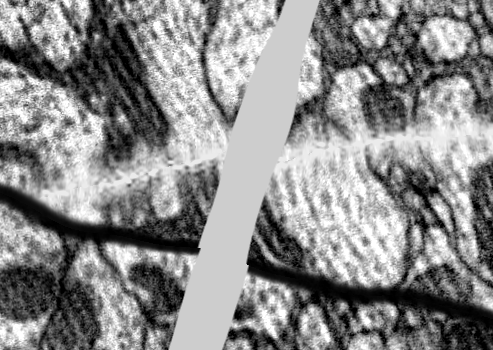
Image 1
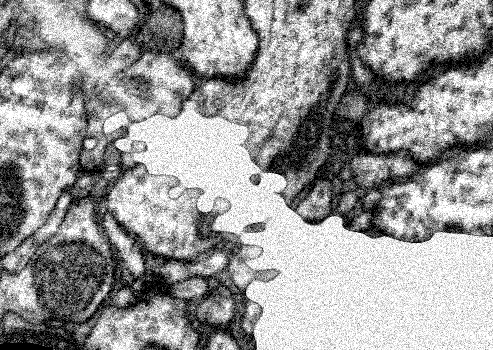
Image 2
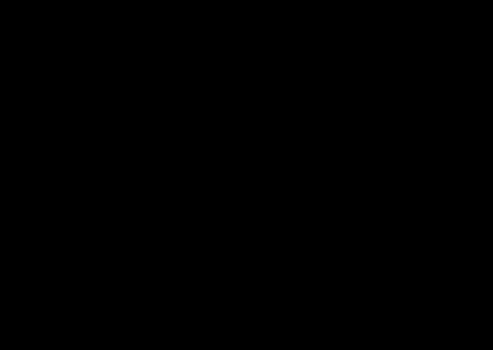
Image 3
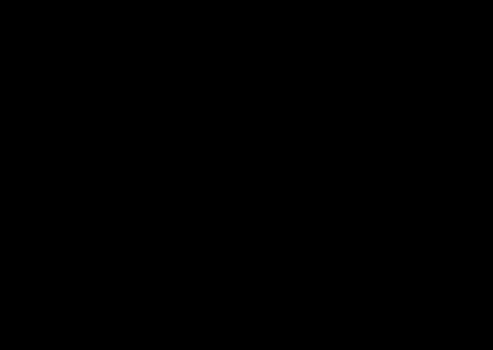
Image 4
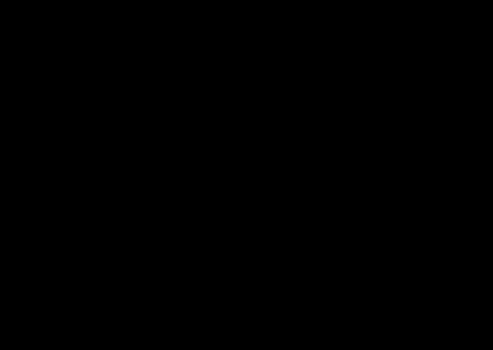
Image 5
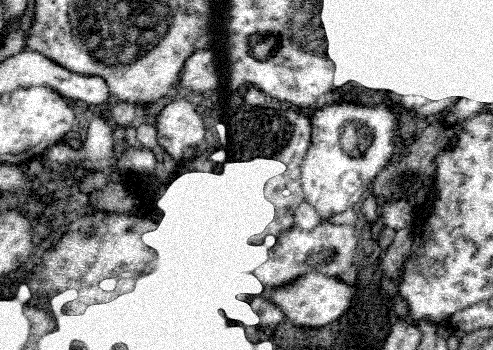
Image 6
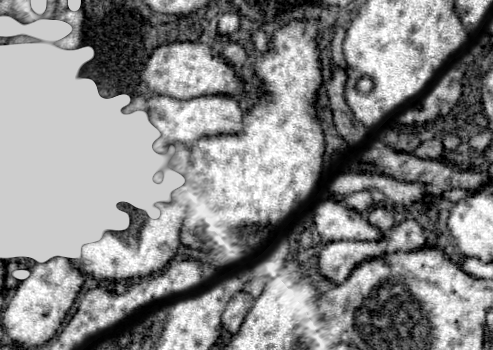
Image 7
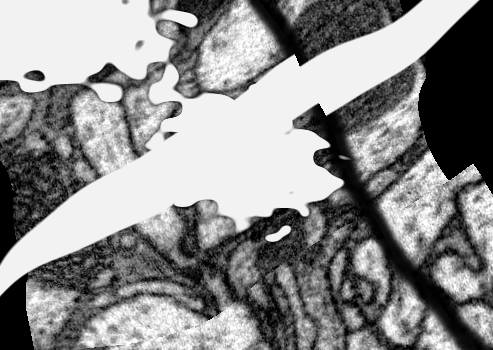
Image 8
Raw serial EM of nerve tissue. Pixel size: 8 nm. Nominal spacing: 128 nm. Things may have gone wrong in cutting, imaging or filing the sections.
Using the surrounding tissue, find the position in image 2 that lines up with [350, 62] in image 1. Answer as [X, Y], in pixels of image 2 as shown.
[151, 55]

